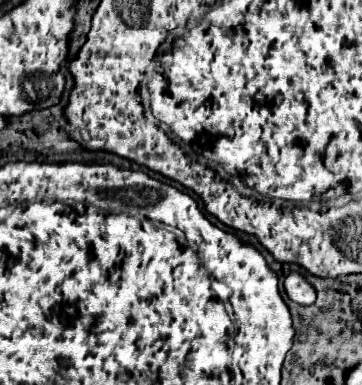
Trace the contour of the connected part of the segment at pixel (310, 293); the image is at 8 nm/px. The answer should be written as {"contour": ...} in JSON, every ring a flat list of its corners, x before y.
{"contour":[[290,272,288,278,284,280,284,288,286,288,286,294,298,304,308,306,316,302,316,290,300,272]]}

